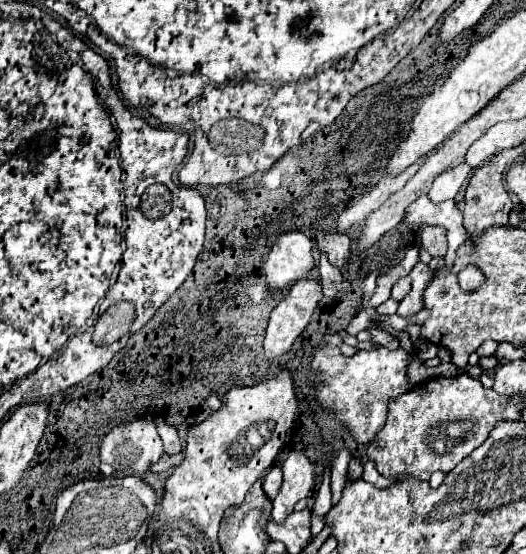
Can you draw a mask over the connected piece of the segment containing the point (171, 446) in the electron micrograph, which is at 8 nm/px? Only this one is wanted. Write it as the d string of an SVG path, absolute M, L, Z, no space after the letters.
M159 422L157 424L157 430L159 430L159 436L163 440L165 452L167 454L179 454L181 452L181 438L179 438L177 428L175 426L169 426L165 422Z

